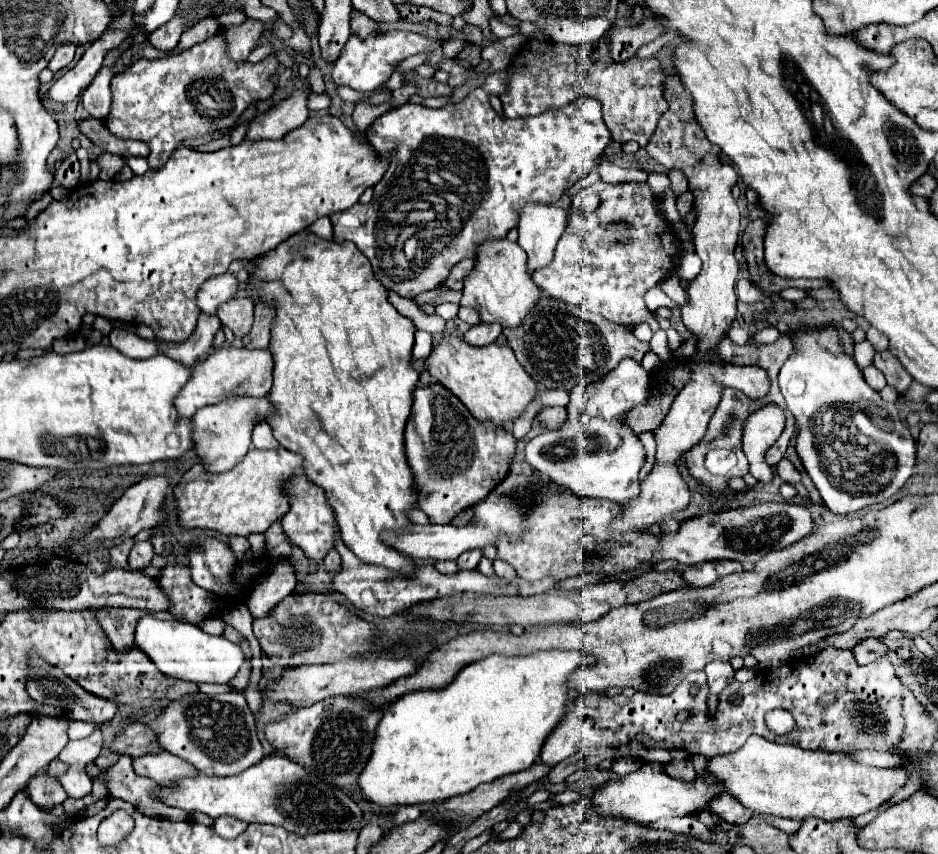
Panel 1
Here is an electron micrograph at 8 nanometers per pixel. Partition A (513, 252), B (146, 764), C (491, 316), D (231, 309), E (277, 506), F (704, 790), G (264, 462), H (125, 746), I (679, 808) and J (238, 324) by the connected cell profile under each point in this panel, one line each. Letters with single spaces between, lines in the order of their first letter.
A C
B
D J
E G
F I
H

